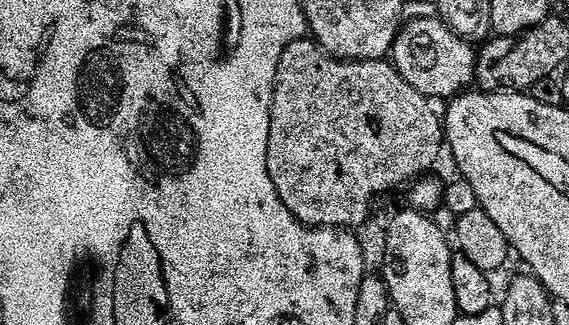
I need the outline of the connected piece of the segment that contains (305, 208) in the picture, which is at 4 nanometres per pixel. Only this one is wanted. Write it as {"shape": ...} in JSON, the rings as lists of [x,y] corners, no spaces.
{"shape":[[[312,40],[292,42],[284,49],[280,57],[280,63],[276,69],[276,90],[272,94],[272,119],[270,120],[270,140],[268,141],[268,175],[274,180],[274,188],[286,204],[286,208],[305,226],[313,228],[356,228],[368,218],[372,210],[372,201],[379,194],[388,194],[396,190],[400,185],[411,183],[413,180],[427,175],[428,170],[440,158],[440,146],[442,150],[442,118],[431,101],[419,94],[406,80],[396,67],[388,60],[375,62],[349,62],[332,57],[321,50]]]}

